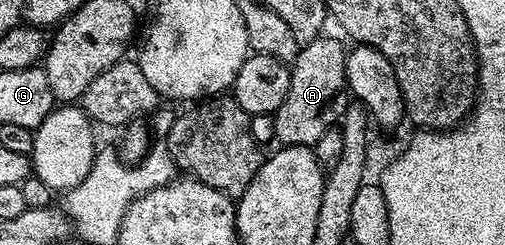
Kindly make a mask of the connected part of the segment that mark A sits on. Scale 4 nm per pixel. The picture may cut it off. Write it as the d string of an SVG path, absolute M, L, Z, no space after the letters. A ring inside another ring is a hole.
M320 37L300 46L299 56L290 64L291 80L287 99L275 110L275 138L288 147L314 148L324 133L342 120L349 106L347 52L335 39Z

